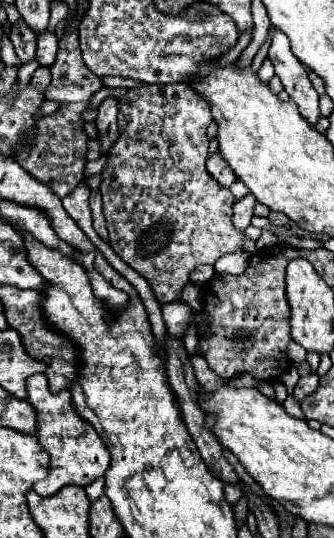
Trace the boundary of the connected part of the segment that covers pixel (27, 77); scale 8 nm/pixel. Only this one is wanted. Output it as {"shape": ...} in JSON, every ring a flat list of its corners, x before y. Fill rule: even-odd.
{"shape":[[33,57,33,59,31,59,31,61,27,61,27,63,23,63,23,65,19,67,19,77,17,77,17,79,19,79,19,83,29,83,37,67,39,67,37,57]]}

